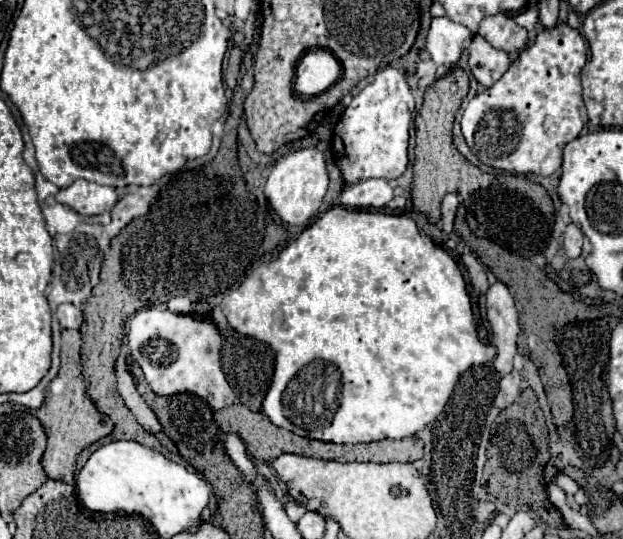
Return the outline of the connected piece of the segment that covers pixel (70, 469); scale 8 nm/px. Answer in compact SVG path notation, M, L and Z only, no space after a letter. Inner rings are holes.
M63 330L61 334L61 370L57 378L51 382L51 392L47 392L45 402L35 416L41 420L47 434L47 450L43 454L43 470L51 480L63 480L67 484L75 484L75 460L77 456L97 440L105 438L113 430L113 422L109 416L101 414L91 400L87 400L85 384L81 378L81 362L79 362L81 338L77 330Z

